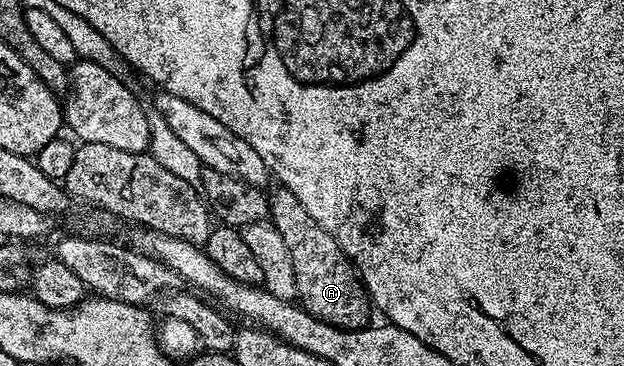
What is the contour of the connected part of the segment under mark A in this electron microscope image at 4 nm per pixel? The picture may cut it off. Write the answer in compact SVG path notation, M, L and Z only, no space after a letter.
M276 184L268 194L268 212L270 221L278 232L282 232L282 240L286 240L286 249L290 251L290 260L294 260L294 280L296 281L296 298L299 305L315 318L321 318L331 326L340 330L361 330L369 325L374 307L368 292L360 281L356 267L348 261L344 249L334 240L306 208L302 208L302 200L294 196L286 187Z

